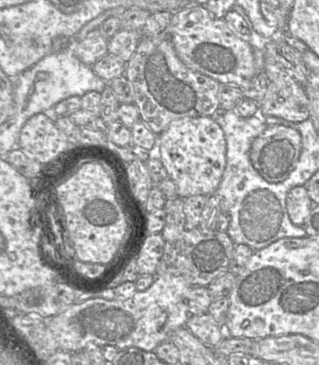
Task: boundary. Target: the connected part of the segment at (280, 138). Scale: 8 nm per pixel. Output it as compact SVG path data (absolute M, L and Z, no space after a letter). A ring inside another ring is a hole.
M267 125L250 147L250 160L260 177L271 183L284 181L301 152L301 134L283 125Z

